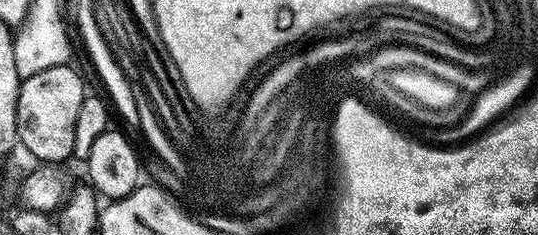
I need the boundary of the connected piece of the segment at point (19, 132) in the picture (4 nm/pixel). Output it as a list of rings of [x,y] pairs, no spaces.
[[[75,65],[46,68],[38,76],[30,76],[20,83],[18,108],[16,109],[16,137],[40,164],[64,162],[74,155],[74,124],[78,124],[78,108],[86,93],[84,82]]]

